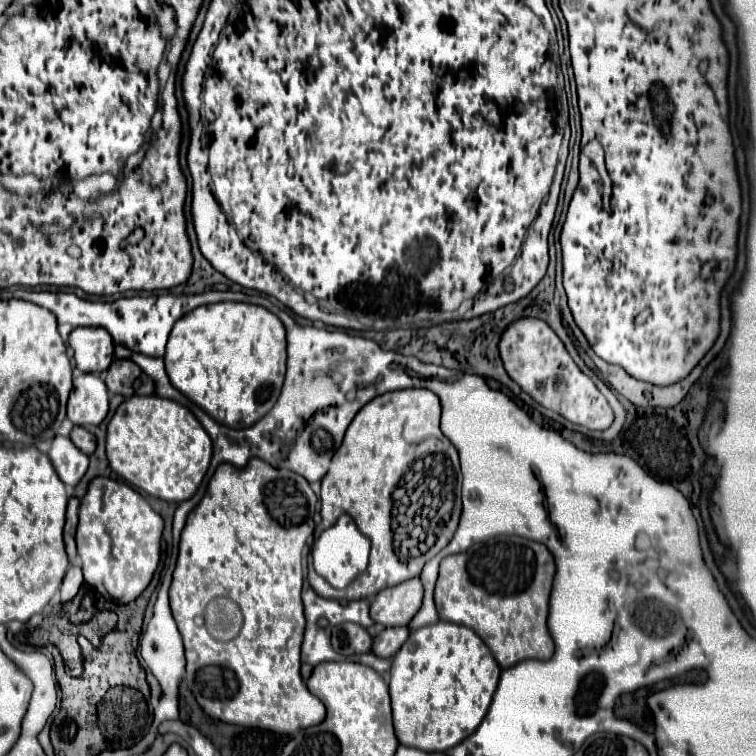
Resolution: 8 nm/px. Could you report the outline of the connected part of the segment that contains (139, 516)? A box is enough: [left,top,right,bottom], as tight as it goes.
[76,476,162,604]

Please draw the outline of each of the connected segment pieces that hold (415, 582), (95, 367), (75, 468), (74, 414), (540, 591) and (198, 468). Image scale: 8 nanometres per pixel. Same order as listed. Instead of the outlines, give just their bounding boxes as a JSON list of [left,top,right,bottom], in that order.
[[370,578,424,626],[70,328,114,372],[48,436,88,486],[68,374,108,426],[434,536,554,668],[106,396,212,502]]

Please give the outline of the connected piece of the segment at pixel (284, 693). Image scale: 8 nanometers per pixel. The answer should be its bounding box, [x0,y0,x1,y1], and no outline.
[170,458,326,734]

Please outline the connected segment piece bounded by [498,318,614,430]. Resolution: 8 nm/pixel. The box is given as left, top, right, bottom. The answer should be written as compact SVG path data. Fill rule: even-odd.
M520 318L512 324L500 340L500 356L508 376L538 404L556 414L564 416L572 424L590 428L590 430L606 430L614 422L614 412L594 382L580 372L570 354L566 352L560 338L552 332L544 320L536 318Z

